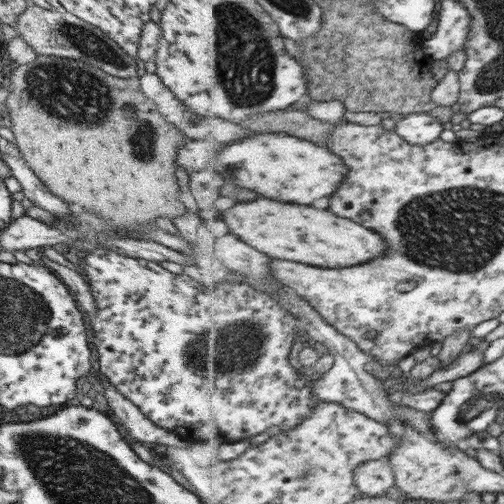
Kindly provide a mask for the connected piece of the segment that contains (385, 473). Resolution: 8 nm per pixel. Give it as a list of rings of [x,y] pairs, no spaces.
[[[386,459],[372,460],[356,468],[356,483],[361,492],[366,492],[368,496],[382,496],[388,494],[394,486],[398,485],[396,481],[396,471],[392,463]]]

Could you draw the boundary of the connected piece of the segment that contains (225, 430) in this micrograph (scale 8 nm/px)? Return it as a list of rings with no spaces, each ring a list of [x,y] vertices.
[[[102,246],[82,253],[80,270],[98,309],[90,320],[99,371],[155,425],[187,442],[197,443],[201,453],[207,452],[207,445],[191,430],[194,418],[204,424],[206,418],[210,418],[210,424],[216,424],[218,418],[222,438],[217,450],[232,441],[235,451],[241,449],[242,440],[264,432],[276,436],[298,427],[322,403],[312,396],[314,380],[304,380],[288,360],[288,354],[294,350],[292,340],[298,336],[297,316],[274,296],[257,290],[249,282],[235,278],[228,282],[200,283],[188,278],[188,274],[173,274],[158,263],[130,258]]]

